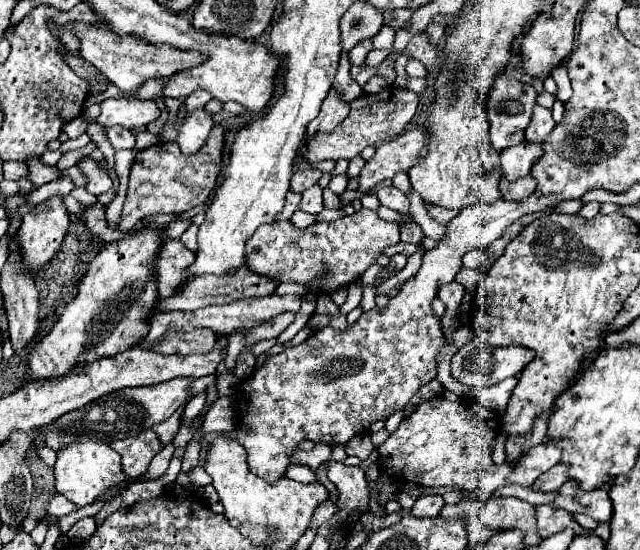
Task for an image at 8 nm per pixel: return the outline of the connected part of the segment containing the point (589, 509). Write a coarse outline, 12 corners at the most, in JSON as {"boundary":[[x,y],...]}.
{"boundary":[[576,482],[558,490],[554,510],[586,514],[598,522],[610,520],[610,484],[588,494]]}

